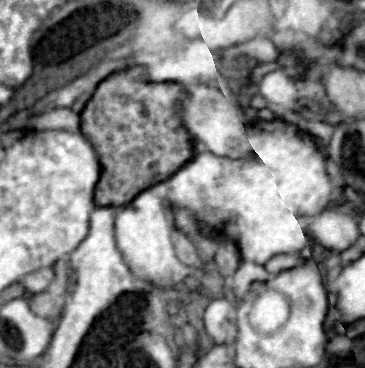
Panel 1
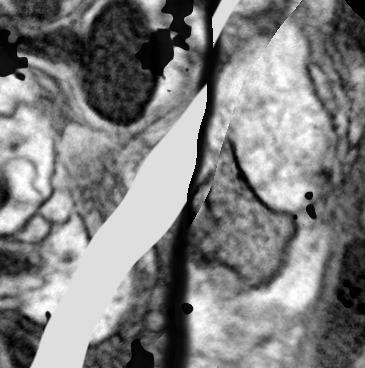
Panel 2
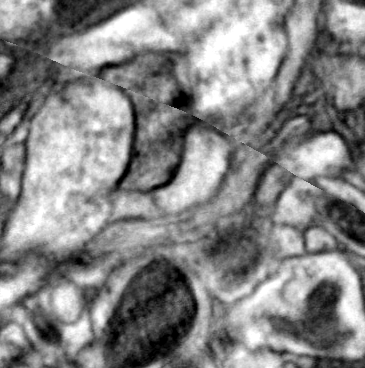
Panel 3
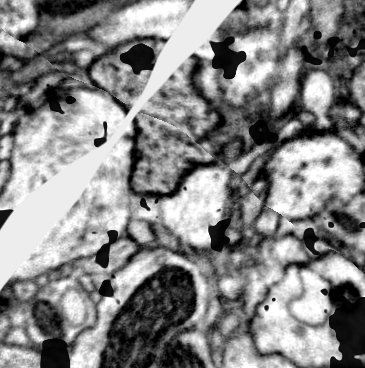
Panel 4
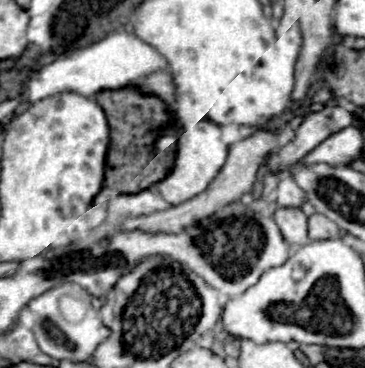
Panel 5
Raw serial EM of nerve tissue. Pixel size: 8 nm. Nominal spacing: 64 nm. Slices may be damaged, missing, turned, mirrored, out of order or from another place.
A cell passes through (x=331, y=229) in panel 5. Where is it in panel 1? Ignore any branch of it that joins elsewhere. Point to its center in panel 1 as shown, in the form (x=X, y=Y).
(x=276, y=265)

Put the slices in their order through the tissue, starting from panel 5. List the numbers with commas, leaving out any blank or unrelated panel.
5, 3, 2, 4, 1

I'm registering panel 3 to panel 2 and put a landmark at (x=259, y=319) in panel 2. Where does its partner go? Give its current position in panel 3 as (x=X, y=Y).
(x=185, y=22)

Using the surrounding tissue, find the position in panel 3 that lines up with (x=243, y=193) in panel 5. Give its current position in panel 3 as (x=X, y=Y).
(x=243, y=202)

